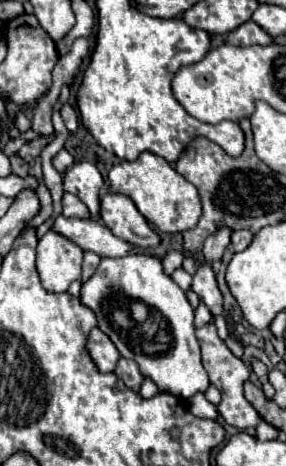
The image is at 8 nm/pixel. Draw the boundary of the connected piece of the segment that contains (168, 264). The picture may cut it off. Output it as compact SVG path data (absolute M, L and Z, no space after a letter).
M172 250L162 260L164 272L168 275L172 275L174 270L181 267L184 256L181 251Z

